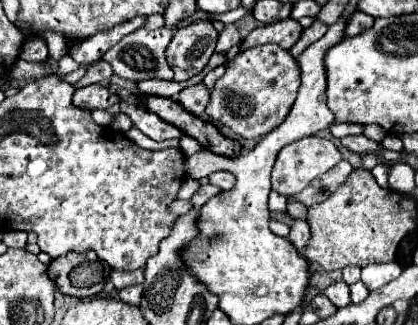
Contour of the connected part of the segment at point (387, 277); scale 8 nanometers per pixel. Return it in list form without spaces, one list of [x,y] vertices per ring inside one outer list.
[[[396,262],[390,264],[368,264],[362,268],[362,282],[366,284],[368,290],[378,290],[380,286],[392,282],[402,268]]]

